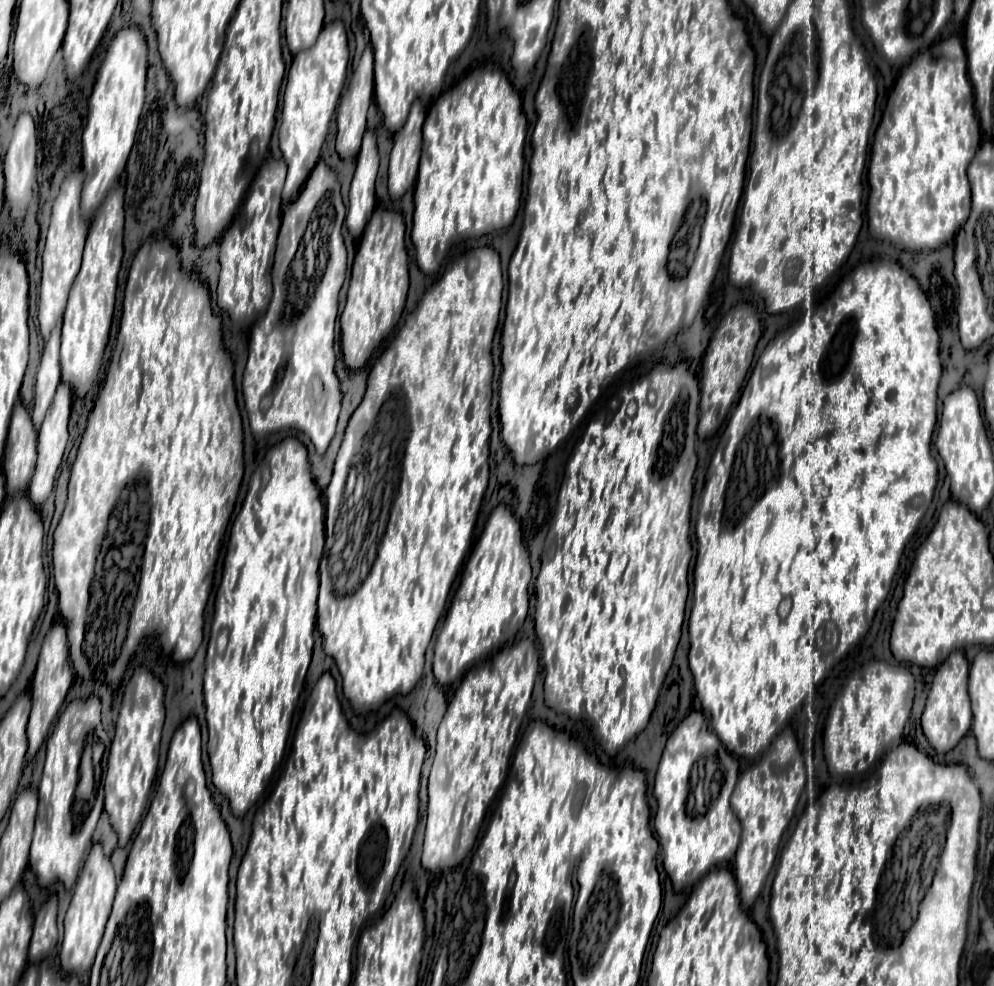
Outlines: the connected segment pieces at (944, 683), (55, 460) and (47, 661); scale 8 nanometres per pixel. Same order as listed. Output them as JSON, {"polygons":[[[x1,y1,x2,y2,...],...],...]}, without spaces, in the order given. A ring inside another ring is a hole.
{"polygons":[[[953,652,953,656,949,656,949,660,941,664,941,668,937,668,937,674,933,678,933,686,925,704,925,712,921,718,923,732,929,744,937,752,953,750,971,728,973,714,971,714,971,700,967,692,967,678,969,678,969,662,963,656,963,652]],[[61,382,61,388,57,388,57,396,53,400,53,408,49,408,49,416,45,416,45,424,39,430,39,462,37,462,37,470,35,470,31,486,29,486,29,498,35,506,41,506,55,488,57,472,59,472,63,452,65,452,67,440,69,440,67,424,69,424,69,414,71,414,71,400,73,400,73,394]],[[55,624,41,648,41,656,37,662,37,670,35,670,35,678,31,684,31,702,33,702,33,710,31,710,31,718,29,718,29,726,27,726,27,736,29,736,29,760,35,758,35,754,39,752,41,744,45,742,45,736,49,734,49,728,53,726,65,698,67,692,73,684,73,668,69,664,69,646,67,646,67,632,63,624]]]}

